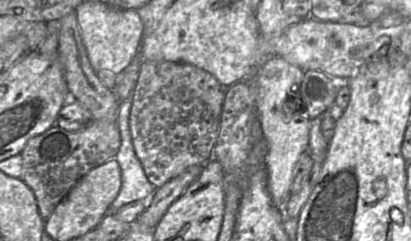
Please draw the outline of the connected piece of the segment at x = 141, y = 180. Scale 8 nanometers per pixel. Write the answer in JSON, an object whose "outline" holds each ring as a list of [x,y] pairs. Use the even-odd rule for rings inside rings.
{"outline":[[[131,97],[120,103],[116,122],[120,131],[121,145],[115,156],[121,169],[121,188],[105,215],[116,214],[124,205],[138,200],[147,201],[156,187],[147,178],[142,164],[136,156],[129,127],[132,106]]]}

